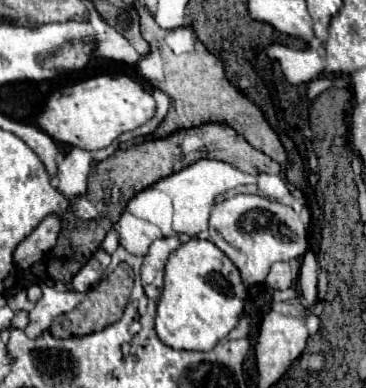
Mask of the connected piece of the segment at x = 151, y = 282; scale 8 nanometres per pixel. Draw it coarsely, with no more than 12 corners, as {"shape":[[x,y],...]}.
{"shape":[[179,237],[157,239],[145,255],[141,283],[145,295],[159,299],[167,257]]}

